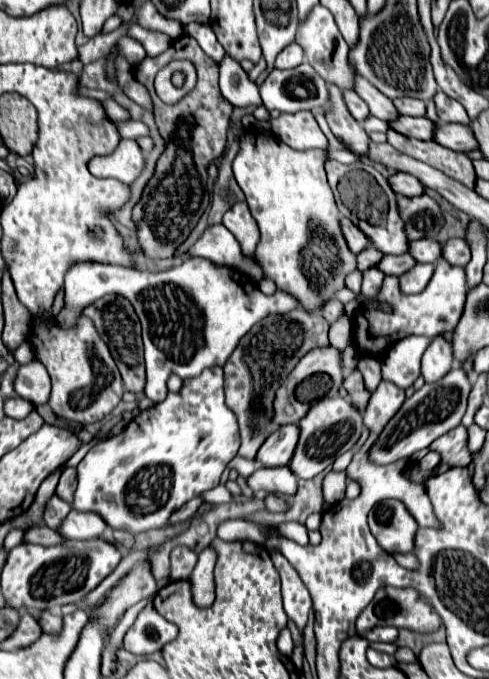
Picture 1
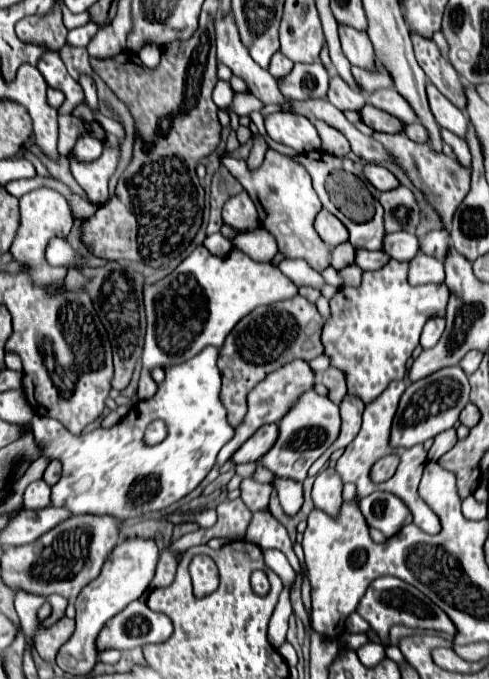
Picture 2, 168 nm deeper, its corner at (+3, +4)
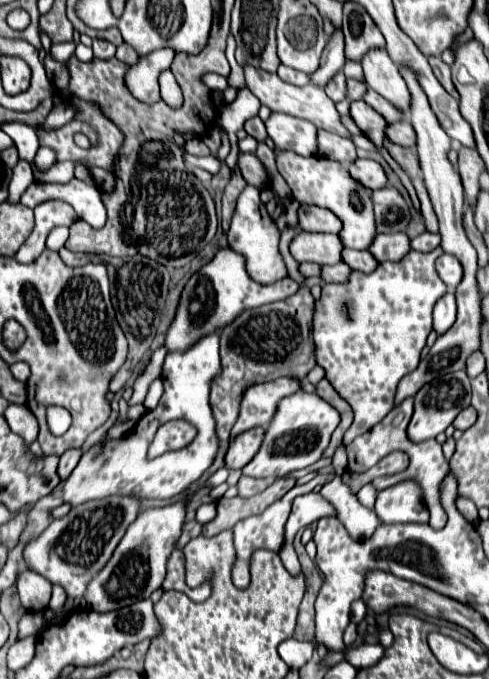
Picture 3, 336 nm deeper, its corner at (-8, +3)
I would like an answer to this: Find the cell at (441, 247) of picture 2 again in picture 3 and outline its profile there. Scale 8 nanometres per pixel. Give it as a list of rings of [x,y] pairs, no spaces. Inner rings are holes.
[[[422,232],[420,236],[410,240],[410,248],[420,250],[420,252],[434,250],[438,244],[440,244],[440,234],[428,234],[428,232]]]

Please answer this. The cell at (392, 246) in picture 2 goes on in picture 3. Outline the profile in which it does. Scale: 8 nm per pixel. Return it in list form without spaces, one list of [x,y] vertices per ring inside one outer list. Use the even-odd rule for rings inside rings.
[[[392,232],[392,234],[376,234],[376,238],[372,240],[368,252],[378,260],[400,260],[404,258],[404,254],[410,252],[408,248],[408,236],[404,232]]]

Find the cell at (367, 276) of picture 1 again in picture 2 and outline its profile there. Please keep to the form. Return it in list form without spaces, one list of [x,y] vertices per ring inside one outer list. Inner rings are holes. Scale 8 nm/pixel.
[[[349,265],[349,267],[345,267],[345,269],[341,271],[341,277],[343,277],[345,285],[349,285],[349,287],[357,287],[357,285],[361,285],[363,269],[357,267],[357,265]]]

